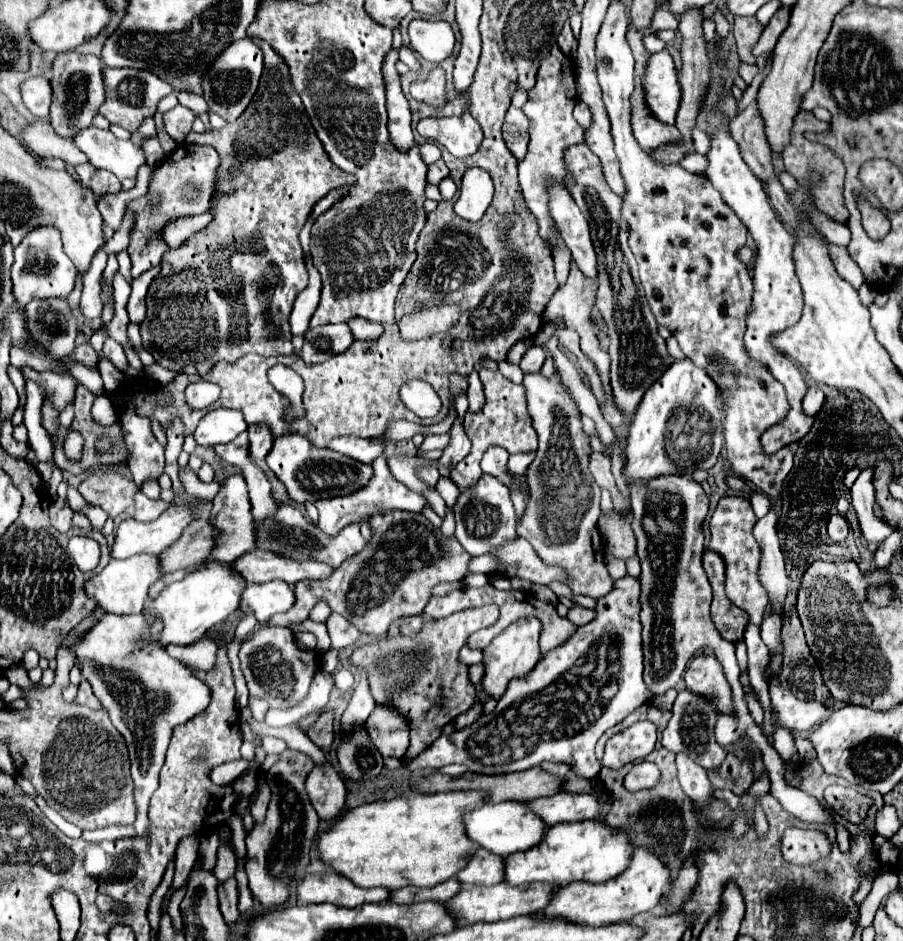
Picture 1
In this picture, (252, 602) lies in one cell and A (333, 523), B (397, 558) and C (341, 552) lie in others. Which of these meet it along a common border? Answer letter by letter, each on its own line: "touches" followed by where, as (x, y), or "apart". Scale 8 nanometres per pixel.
A: apart
B: touches (288, 609)
C: apart

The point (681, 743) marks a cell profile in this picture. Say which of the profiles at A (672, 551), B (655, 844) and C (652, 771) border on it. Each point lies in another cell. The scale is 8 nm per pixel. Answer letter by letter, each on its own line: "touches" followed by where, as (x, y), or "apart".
A: touches (714, 734)
B: touches (667, 723)
C: apart

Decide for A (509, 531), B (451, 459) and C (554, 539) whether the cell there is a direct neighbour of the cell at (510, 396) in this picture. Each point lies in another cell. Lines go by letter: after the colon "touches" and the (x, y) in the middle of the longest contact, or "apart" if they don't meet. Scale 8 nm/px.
A: touches (474, 485)
B: touches (470, 443)
C: touches (530, 416)

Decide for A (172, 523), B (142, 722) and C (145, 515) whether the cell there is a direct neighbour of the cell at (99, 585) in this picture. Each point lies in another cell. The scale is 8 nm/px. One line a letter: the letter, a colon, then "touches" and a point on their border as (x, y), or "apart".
A: touches (134, 555)
B: touches (123, 613)
C: apart

